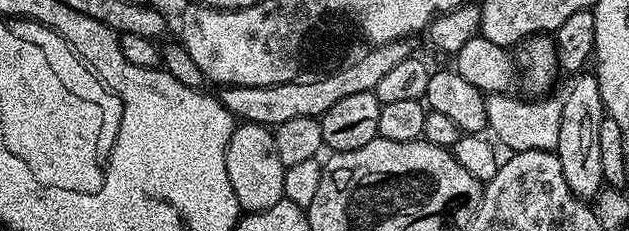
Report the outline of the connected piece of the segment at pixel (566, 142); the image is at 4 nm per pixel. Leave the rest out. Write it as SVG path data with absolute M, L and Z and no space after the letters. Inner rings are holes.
M581 72L571 79L568 95L563 95L562 124L559 125L555 154L562 164L562 176L566 176L570 192L581 200L594 200L606 183L602 172L602 152L598 152L598 131L606 116L602 92L598 88L595 73Z

